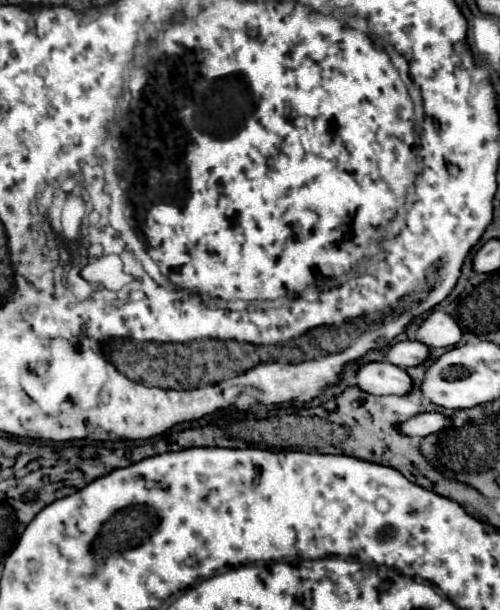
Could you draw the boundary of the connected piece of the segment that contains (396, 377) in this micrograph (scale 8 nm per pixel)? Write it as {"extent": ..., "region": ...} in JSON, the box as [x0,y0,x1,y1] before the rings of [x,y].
{"extent":[356,362,412,394],"region":[[[370,362],[356,370],[356,384],[368,394],[408,394],[412,378],[390,362]]]}

